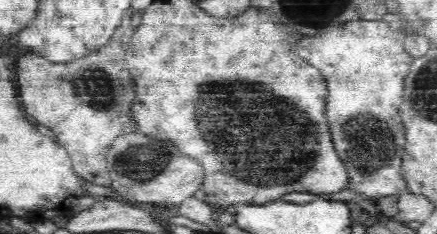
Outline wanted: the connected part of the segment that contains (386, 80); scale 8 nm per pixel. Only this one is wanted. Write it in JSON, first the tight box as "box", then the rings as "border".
{"box":[296,19,413,199],"border":[[[348,19],[318,36],[304,36],[296,44],[296,52],[304,60],[314,64],[328,80],[326,118],[330,122],[338,154],[342,156],[342,162],[350,175],[349,188],[365,199],[379,198],[384,194],[396,194],[404,190],[406,181],[401,171],[404,124],[398,118],[398,106],[402,102],[404,78],[413,60],[412,56],[404,52],[404,34],[400,30],[392,30],[382,19]]]}

